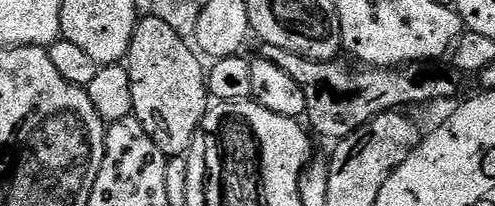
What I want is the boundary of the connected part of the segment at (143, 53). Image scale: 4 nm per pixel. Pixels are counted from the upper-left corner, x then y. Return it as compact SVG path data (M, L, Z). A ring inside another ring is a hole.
M143 16L138 26L134 28L130 49L126 52L125 66L128 75L132 79L132 103L134 104L133 116L148 131L152 143L160 147L160 151L166 154L167 158L181 157L190 148L194 136L198 130L198 124L202 122L202 116L208 108L208 90L206 87L207 70L202 69L199 54L192 48L187 38L176 35L168 23L151 16Z

